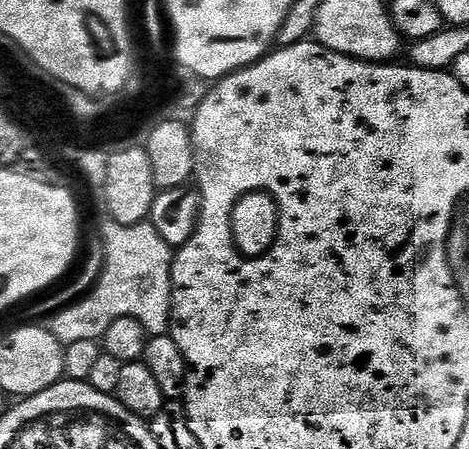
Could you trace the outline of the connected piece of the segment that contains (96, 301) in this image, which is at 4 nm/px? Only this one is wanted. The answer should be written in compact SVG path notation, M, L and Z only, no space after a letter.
M107 223L103 229L103 241L107 244L107 262L103 274L88 297L76 305L63 309L49 322L49 328L64 346L81 339L99 341L113 319L132 317L140 321L148 334L163 335L171 324L171 262L172 246L157 235L149 223L141 225L116 225Z

